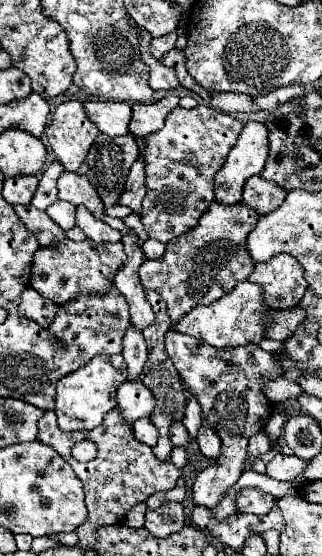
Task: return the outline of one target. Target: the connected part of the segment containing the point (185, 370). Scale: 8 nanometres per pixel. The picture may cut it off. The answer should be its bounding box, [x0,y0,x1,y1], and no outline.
[166,330,282,508]

